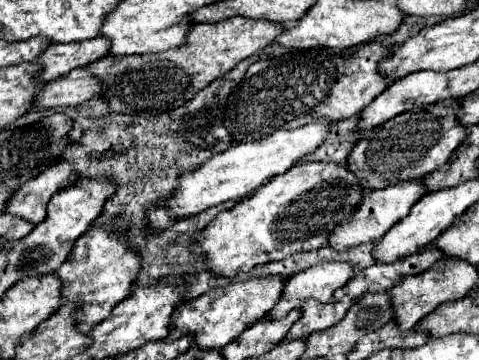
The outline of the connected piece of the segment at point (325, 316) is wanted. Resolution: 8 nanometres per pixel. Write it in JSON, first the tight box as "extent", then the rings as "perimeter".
{"extent":[284,298,354,342],"perimeter":[[[344,298],[340,302],[334,302],[334,304],[316,304],[314,300],[308,300],[308,302],[302,302],[300,306],[300,320],[290,328],[290,332],[286,334],[284,342],[286,340],[296,340],[296,338],[306,338],[308,334],[312,332],[320,332],[320,330],[326,330],[326,328],[332,328],[334,324],[338,324],[348,308],[352,306],[354,302]]]}

